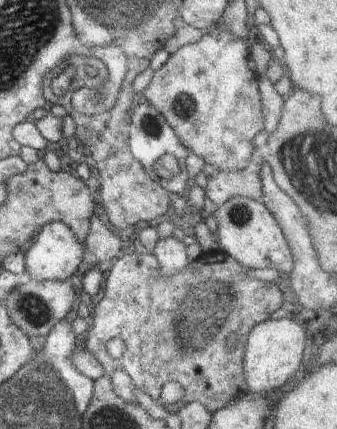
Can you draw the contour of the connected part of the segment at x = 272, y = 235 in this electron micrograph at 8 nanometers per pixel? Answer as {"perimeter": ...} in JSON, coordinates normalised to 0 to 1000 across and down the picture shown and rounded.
{"perimeter":[[[697,457],[656,476],[638,497],[644,508],[647,569],[656,587],[685,597],[715,618],[757,625],[822,625],[834,634],[864,634],[869,611],[840,555],[840,541],[786,476],[730,459]]]}

